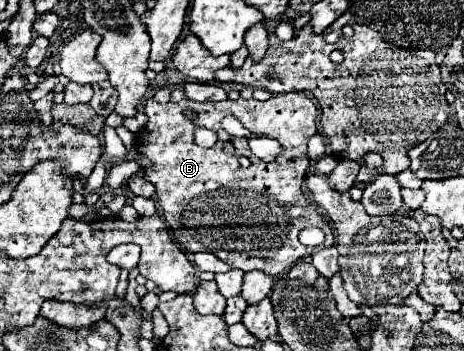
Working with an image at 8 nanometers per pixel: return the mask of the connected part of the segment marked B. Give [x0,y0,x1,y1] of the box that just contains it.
[134,93,334,277]

